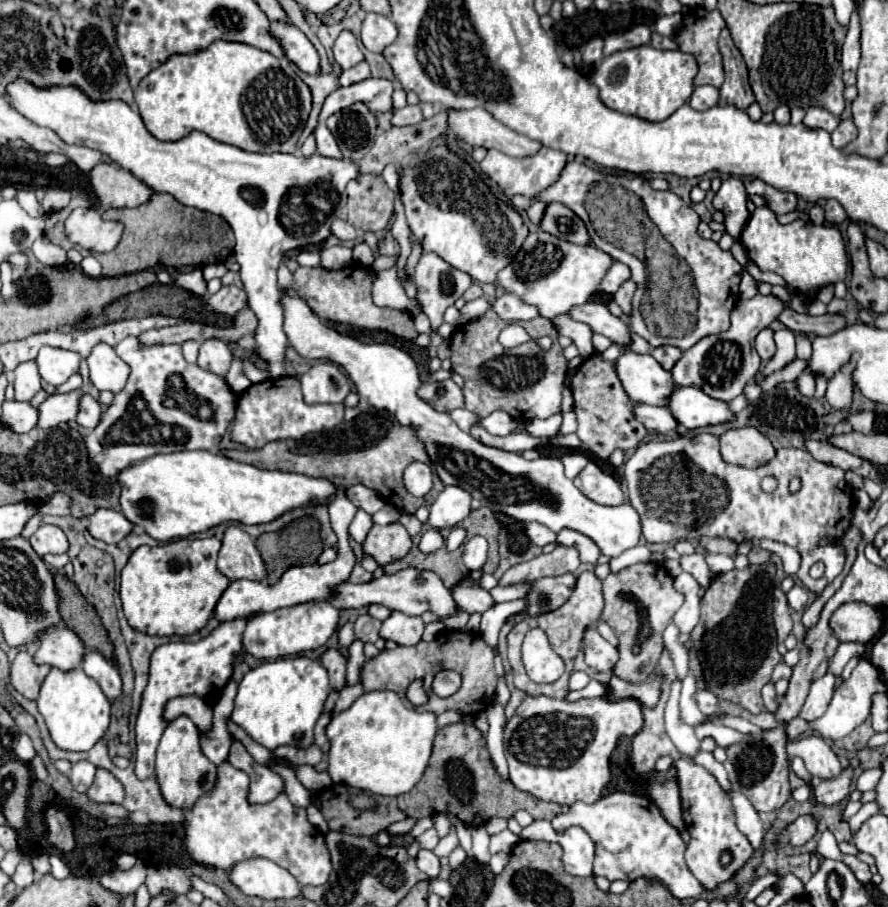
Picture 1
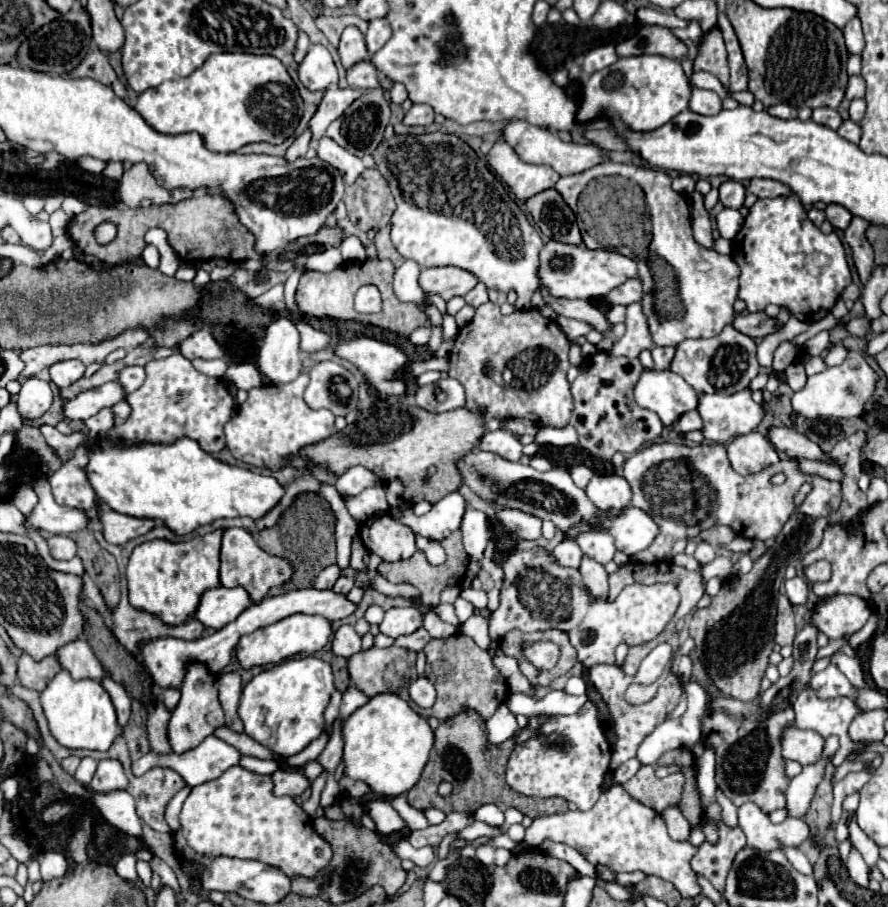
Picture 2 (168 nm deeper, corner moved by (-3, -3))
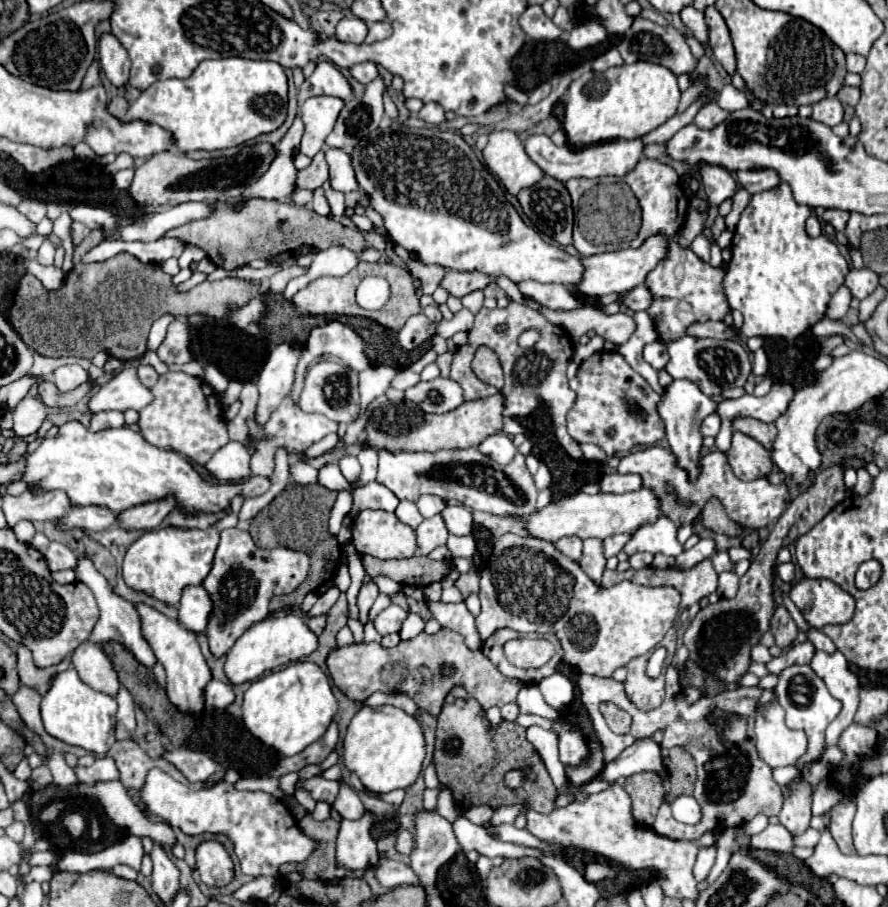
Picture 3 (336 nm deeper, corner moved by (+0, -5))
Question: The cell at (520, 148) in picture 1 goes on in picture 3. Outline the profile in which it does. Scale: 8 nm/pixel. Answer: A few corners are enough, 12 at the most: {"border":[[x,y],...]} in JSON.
{"border":[[547,135],[525,141],[543,173],[623,177],[643,157],[643,139],[575,149]]}

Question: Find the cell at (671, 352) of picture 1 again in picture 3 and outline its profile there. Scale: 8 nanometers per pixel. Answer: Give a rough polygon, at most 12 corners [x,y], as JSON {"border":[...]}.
{"border":[[661,341],[643,349],[643,359],[653,369],[667,365],[667,347]]}

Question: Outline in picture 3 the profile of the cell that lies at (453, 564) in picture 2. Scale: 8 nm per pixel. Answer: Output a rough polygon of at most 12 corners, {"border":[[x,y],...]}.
{"border":[[363,555],[371,579],[385,575],[397,583],[425,587],[441,581],[447,561],[425,555],[381,561]]}

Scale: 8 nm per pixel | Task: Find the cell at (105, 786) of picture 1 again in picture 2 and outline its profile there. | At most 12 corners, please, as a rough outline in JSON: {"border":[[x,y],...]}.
{"border":[[114,759],[98,763],[90,789],[126,791],[128,779]]}

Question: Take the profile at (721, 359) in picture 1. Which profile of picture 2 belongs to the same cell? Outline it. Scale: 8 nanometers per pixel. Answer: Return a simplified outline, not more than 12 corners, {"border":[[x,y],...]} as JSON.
{"border":[[732,325],[682,341],[670,371],[696,393],[742,391],[756,341]]}

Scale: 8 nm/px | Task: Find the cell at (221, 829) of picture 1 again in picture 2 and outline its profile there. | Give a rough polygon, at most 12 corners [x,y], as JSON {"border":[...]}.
{"border":[[234,765],[180,813],[204,857],[316,879],[332,857],[292,797]]}

